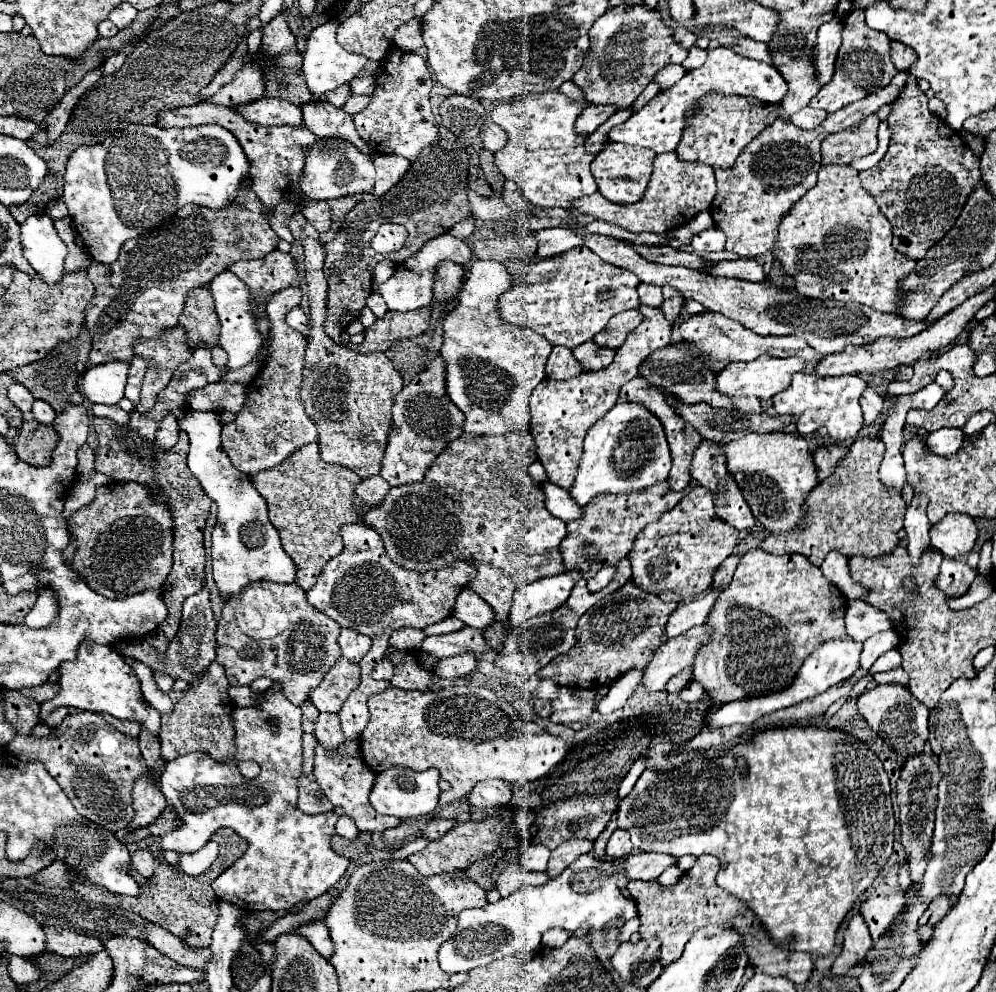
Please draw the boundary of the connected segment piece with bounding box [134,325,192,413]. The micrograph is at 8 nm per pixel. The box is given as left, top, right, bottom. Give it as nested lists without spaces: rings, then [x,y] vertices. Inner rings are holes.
[[[178,325],[152,339],[136,339],[134,355],[148,363],[140,403],[136,405],[136,411],[146,413],[154,407],[156,395],[168,385],[180,363],[192,357],[192,351],[184,347],[184,327]]]

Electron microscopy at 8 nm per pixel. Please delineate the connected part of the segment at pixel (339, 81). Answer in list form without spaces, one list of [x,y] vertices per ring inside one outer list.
[[[324,23],[324,25],[316,27],[308,37],[308,45],[306,45],[306,51],[304,51],[302,73],[306,77],[308,89],[314,95],[322,95],[322,93],[338,89],[340,85],[348,85],[368,61],[368,59],[364,59],[364,55],[344,51],[336,41],[336,29],[338,29],[338,23]]]

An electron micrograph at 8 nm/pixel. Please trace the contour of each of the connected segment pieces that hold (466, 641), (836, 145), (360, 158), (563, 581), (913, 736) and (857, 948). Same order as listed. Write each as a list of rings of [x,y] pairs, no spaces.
[[[464,627],[462,631],[426,637],[422,641],[422,651],[428,651],[434,657],[444,659],[444,657],[454,657],[454,655],[460,655],[460,653],[466,653],[466,651],[486,653],[486,651],[490,651],[490,647],[486,645],[482,631],[472,629],[472,627]]]
[[[868,115],[868,119],[860,121],[856,127],[848,127],[824,139],[822,165],[828,163],[848,165],[856,157],[874,153],[878,147],[878,139],[876,139],[878,125],[880,125],[878,115]]]
[[[318,139],[304,151],[304,175],[300,177],[300,191],[312,201],[336,199],[352,193],[370,193],[374,187],[374,163],[370,155],[356,151],[344,139]]]
[[[564,571],[560,575],[516,587],[510,607],[510,623],[520,627],[530,617],[558,609],[570,597],[572,587],[580,579],[580,571]]]
[[[898,683],[892,685],[876,685],[874,689],[868,689],[858,699],[858,709],[862,717],[870,723],[872,731],[878,733],[886,743],[890,743],[898,753],[910,757],[920,751],[924,751],[926,739],[928,739],[928,715],[930,709],[924,707],[908,687],[898,687]]]
[[[854,913],[844,933],[844,945],[842,945],[840,955],[834,961],[832,973],[844,975],[850,967],[860,965],[870,947],[872,947],[872,937],[870,937],[868,925],[864,923],[864,917],[860,913]]]

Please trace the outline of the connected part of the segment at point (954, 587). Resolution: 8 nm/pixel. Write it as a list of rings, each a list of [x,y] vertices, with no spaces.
[[[946,557],[942,561],[942,567],[940,567],[940,577],[936,581],[938,589],[948,593],[948,595],[962,595],[968,591],[970,583],[974,581],[976,577],[976,569],[972,569],[964,559],[950,559]]]

